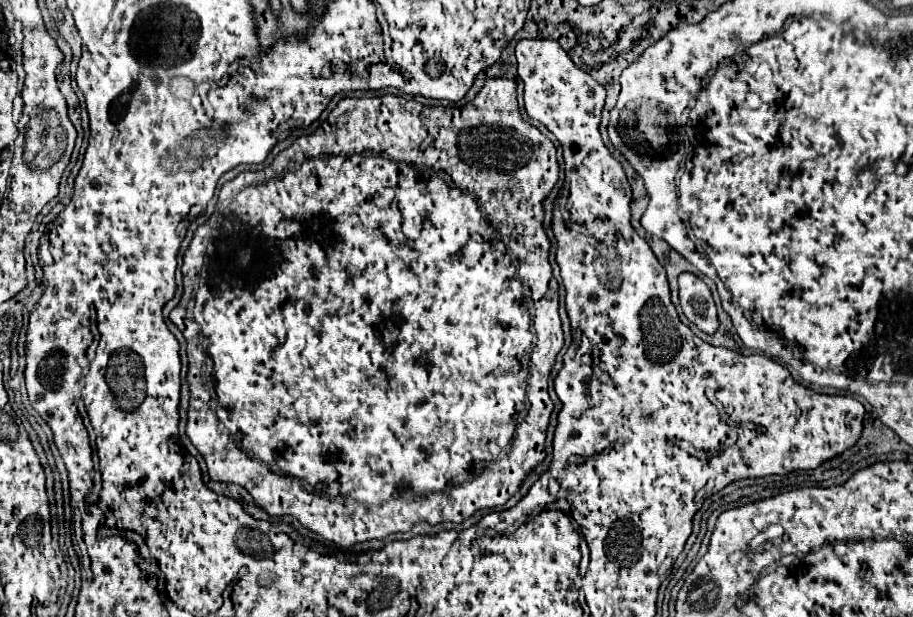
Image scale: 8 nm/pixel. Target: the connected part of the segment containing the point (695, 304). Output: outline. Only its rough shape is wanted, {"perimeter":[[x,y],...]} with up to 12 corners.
{"perimeter":[[692,273],[678,277],[688,321],[714,335],[720,323],[712,293]]}

